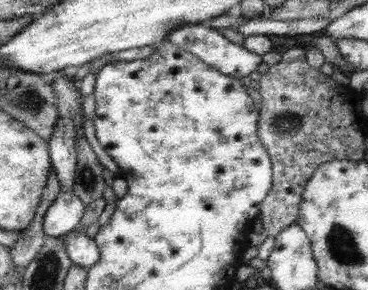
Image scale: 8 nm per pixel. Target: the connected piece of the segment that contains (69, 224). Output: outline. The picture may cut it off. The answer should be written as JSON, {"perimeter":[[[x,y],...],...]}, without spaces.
{"perimeter":[[[60,189],[56,200],[43,216],[45,236],[57,239],[73,232],[80,225],[79,221],[83,219],[85,206],[73,190]]]}

